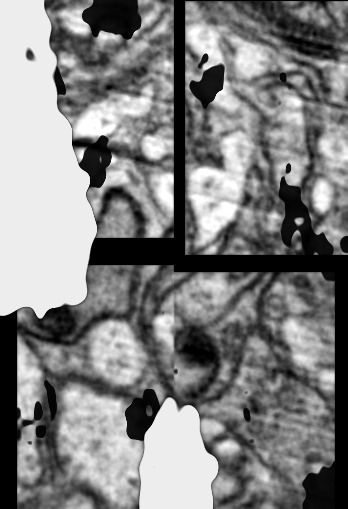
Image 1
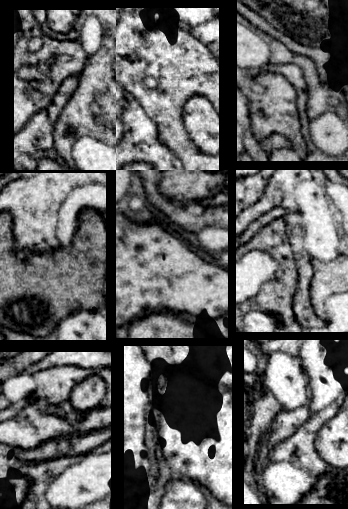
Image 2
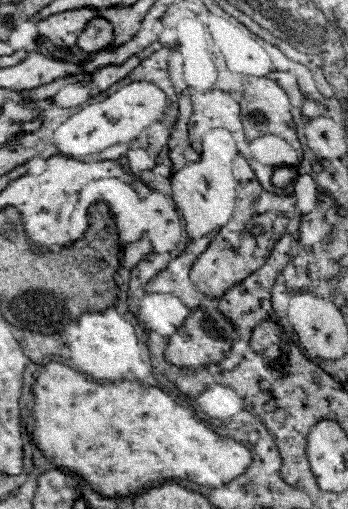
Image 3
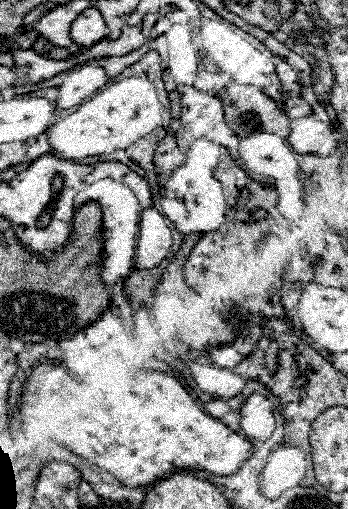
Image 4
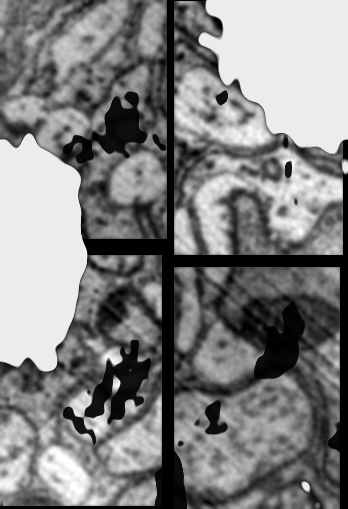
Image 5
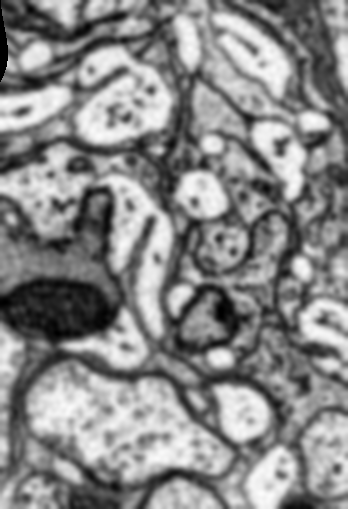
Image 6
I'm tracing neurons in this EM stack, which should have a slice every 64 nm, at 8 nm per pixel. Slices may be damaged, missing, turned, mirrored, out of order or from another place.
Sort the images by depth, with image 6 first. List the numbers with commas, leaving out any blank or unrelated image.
6, 5, 4, 3, 2, 1

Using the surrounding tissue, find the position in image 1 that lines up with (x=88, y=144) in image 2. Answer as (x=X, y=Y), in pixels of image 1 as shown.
(x=293, y=321)

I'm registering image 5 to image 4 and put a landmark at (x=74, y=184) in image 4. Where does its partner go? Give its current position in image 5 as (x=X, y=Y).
(x=259, y=178)

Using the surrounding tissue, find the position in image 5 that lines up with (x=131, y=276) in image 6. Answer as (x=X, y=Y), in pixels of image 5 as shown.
(x=208, y=288)

